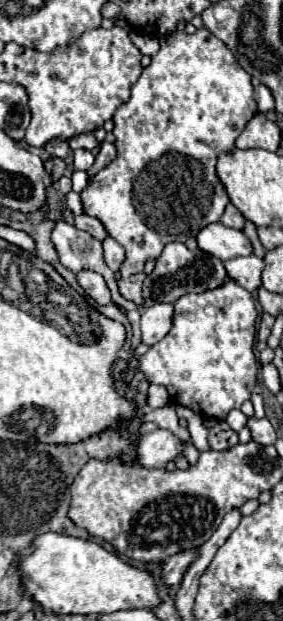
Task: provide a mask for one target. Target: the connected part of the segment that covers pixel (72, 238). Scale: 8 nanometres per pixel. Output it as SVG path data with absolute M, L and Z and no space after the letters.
M67 222L55 224L51 240L53 240L57 254L59 254L59 260L65 268L69 268L71 272L81 272L81 270L99 272L111 288L111 296L113 296L115 306L123 308L126 312L137 309L133 302L129 302L127 298L121 298L119 286L113 278L113 272L109 270L109 266L105 266L103 246L99 240L85 234L83 230L77 230L75 226L71 226Z

